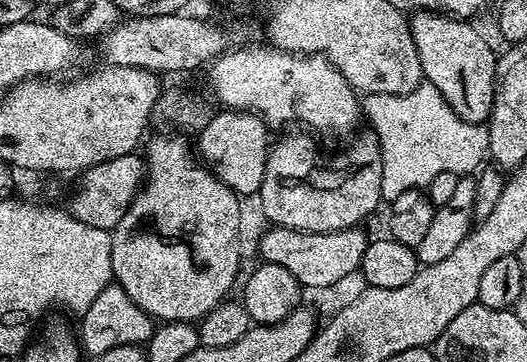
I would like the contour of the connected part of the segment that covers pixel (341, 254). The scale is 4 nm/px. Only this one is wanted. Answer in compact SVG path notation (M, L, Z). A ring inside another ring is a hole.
M282 225L266 228L261 237L261 261L279 263L287 267L291 275L306 290L325 289L328 285L337 285L344 277L356 274L361 268L361 260L367 248L364 228L354 227L330 233L304 233L288 229Z

